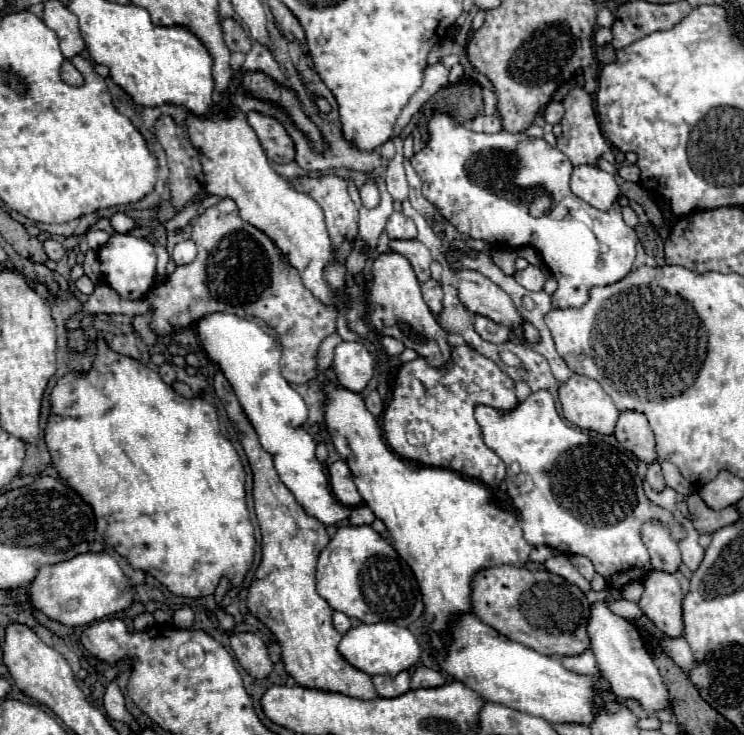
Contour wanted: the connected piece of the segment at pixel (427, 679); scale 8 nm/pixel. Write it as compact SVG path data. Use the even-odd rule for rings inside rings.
M417 666L417 670L413 672L411 678L411 690L419 690L419 688L439 688L445 684L445 678L431 668L425 666Z

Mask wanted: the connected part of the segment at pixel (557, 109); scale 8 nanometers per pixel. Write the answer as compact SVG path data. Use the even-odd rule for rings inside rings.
M551 102L543 112L543 120L549 122L549 124L557 124L561 120L561 114L563 114L561 102Z

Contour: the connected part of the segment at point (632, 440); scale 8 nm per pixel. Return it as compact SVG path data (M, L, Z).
M633 410L621 412L619 420L615 424L613 436L625 450L631 450L639 460L643 460L647 464L657 460L653 430L651 430L645 414L633 412Z

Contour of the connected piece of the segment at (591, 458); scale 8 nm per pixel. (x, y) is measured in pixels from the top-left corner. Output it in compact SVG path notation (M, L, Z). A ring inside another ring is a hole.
M547 390L533 392L525 402L521 402L513 412L501 414L489 406L477 406L475 418L483 430L485 444L505 462L507 466L507 492L517 508L517 522L525 534L525 540L533 546L549 544L563 554L581 554L589 558L595 570L607 580L613 590L621 590L627 584L643 582L643 578L651 570L651 560L647 546L641 540L641 528L647 522L663 524L675 542L683 542L687 532L683 524L665 508L653 504L643 492L643 480L637 474L637 464L631 454L607 444L601 438L591 438L589 432L581 432L581 428L571 426L561 420L555 412L553 396ZM519 474L527 474L533 480L531 490L523 490L517 482Z

